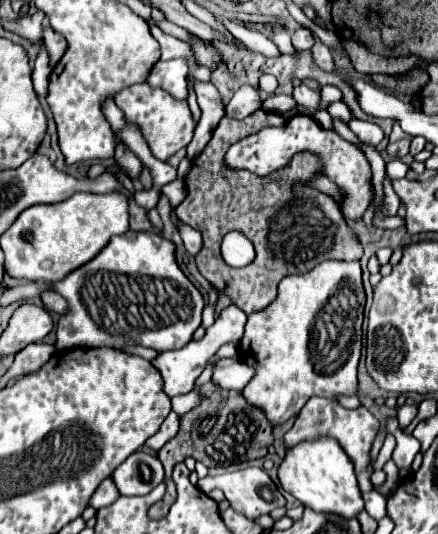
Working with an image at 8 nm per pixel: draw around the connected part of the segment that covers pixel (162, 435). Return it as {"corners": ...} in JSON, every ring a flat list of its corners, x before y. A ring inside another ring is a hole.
{"corners":[[171,411,170,414,168,414,168,418,162,422,158,432,151,436,145,444,155,451,156,449,159,449,159,447,164,446,168,440,177,434,179,430,179,422,180,418,178,418,178,414,176,414,174,411]]}

